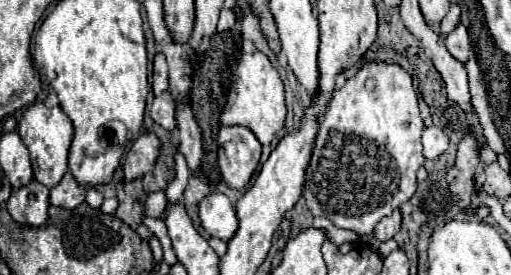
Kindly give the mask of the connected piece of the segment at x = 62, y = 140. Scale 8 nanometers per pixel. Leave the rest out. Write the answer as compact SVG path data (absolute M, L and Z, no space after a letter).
M33 103L28 110L41 119L41 148L37 155L35 179L51 189L67 173L67 153L73 139L73 123L61 107Z

